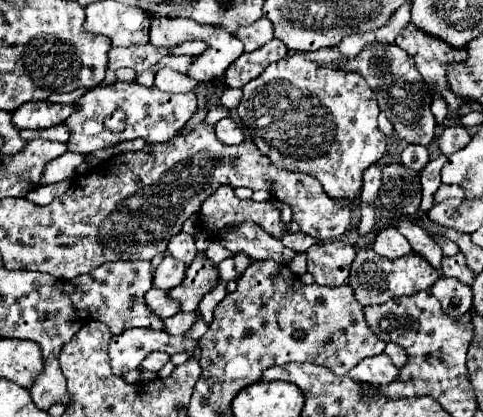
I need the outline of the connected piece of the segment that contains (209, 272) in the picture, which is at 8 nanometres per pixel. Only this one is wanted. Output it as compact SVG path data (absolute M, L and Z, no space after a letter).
M199 259L199 261L193 261L189 267L187 267L187 275L183 279L181 285L177 285L175 289L169 291L169 297L171 299L177 299L179 305L181 305L181 311L189 313L189 311L195 311L201 297L219 281L219 275L217 275L217 269L211 261L207 259Z

